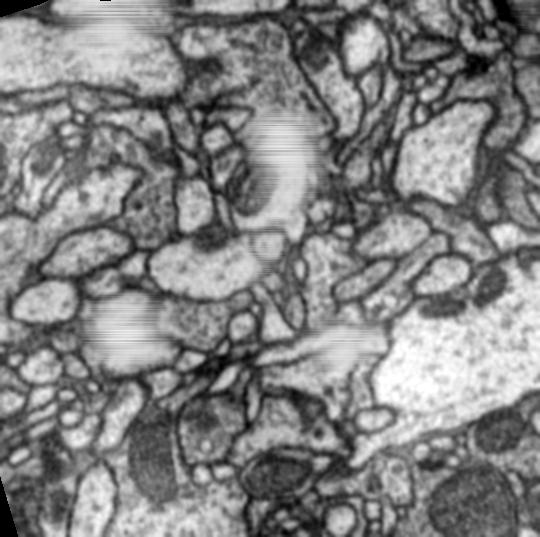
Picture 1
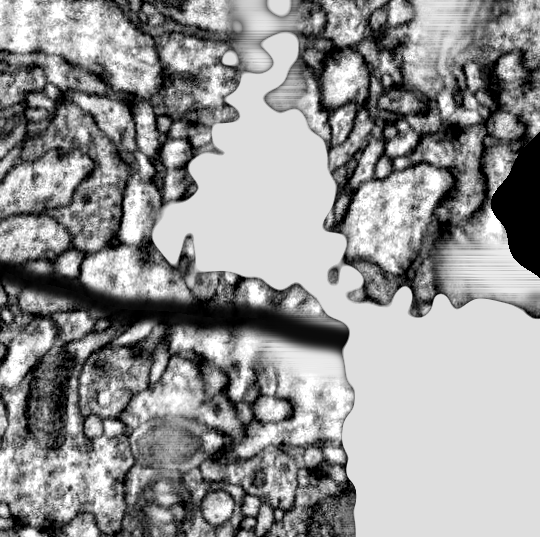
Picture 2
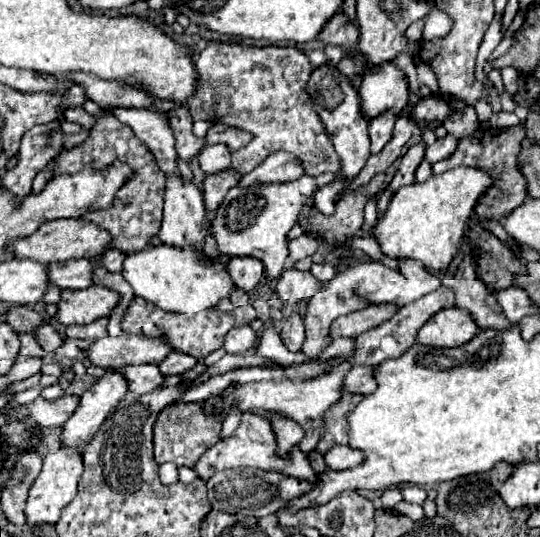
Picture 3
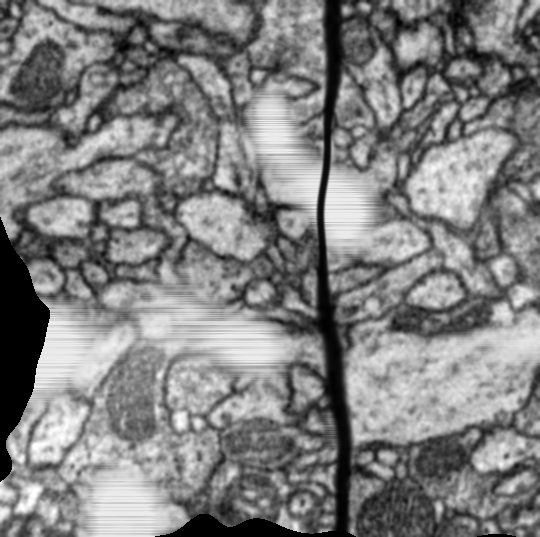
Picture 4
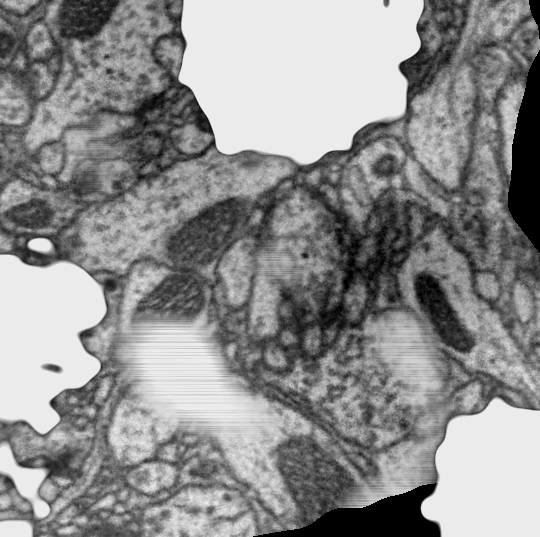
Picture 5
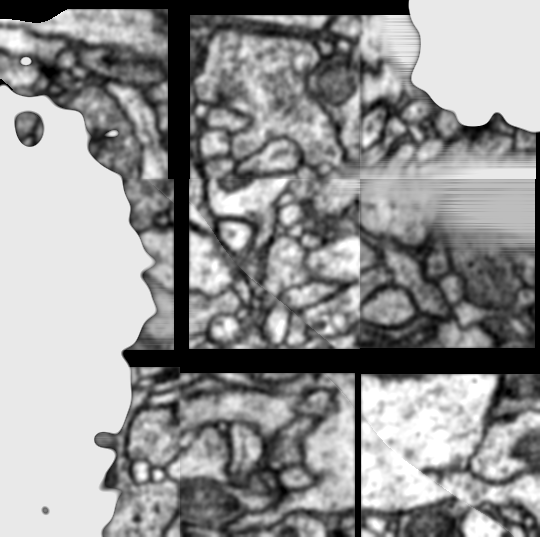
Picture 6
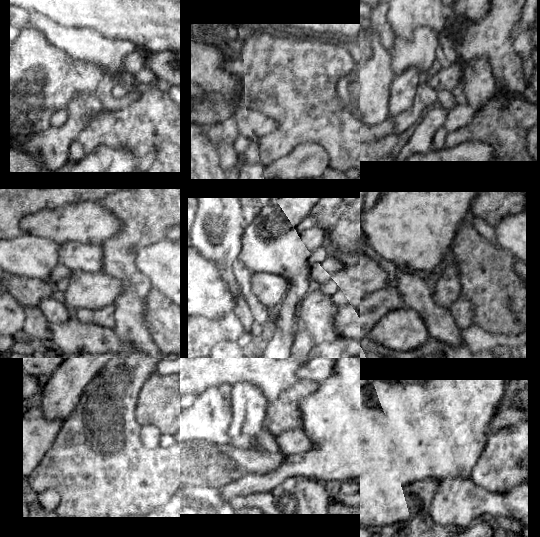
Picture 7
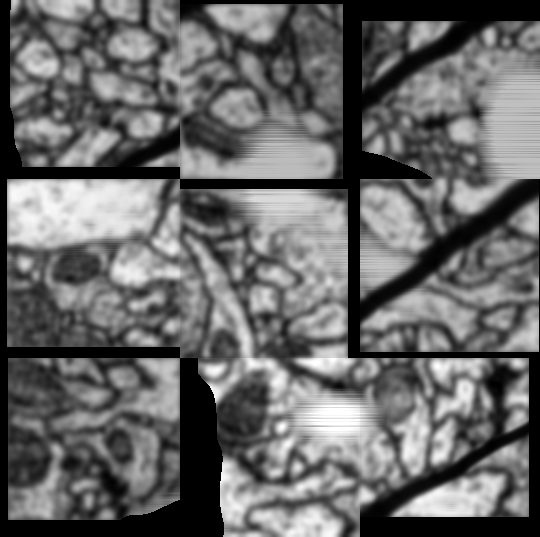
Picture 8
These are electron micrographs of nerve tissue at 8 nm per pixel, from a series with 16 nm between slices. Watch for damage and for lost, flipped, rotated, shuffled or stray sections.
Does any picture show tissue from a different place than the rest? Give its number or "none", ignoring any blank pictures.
5

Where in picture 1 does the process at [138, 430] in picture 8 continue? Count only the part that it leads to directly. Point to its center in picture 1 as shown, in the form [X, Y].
[385, 476]

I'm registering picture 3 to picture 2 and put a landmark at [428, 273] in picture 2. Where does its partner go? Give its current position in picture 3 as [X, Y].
[470, 267]

